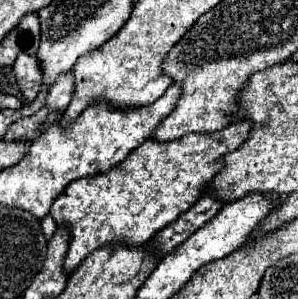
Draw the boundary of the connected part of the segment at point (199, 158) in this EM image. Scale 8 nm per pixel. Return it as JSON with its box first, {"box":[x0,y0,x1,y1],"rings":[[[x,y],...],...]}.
{"box":[50,122,250,274],"rings":[[[238,122],[230,124],[218,132],[208,134],[186,134],[172,142],[156,142],[146,140],[134,152],[128,154],[128,158],[118,164],[114,170],[80,178],[76,182],[70,182],[66,190],[54,200],[50,208],[50,216],[58,226],[64,226],[70,232],[70,246],[68,254],[64,258],[64,274],[72,274],[94,250],[108,246],[108,244],[122,244],[122,246],[142,246],[152,236],[172,224],[182,212],[186,212],[198,198],[202,196],[204,186],[212,180],[218,170],[222,170],[222,156],[238,148],[246,140],[250,132],[250,122]]]}

